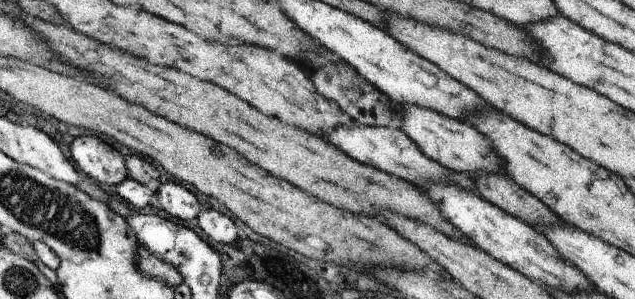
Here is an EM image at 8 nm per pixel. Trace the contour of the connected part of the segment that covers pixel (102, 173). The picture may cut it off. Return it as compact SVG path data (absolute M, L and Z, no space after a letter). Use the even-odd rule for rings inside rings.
M79 136L71 144L70 158L91 180L109 186L118 185L127 178L125 158L97 136Z

